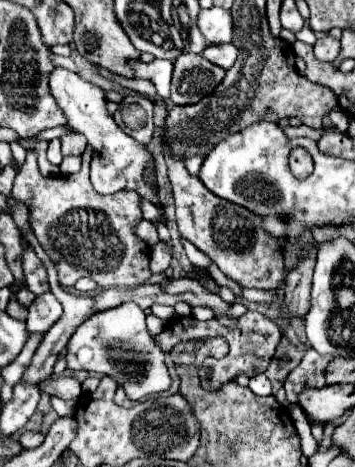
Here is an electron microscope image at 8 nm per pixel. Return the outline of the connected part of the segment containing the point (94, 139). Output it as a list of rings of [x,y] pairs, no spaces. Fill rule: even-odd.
[[[54,68],[50,72],[50,92],[68,120],[66,128],[84,134],[88,138],[88,144],[94,146],[98,152],[90,163],[90,180],[94,190],[100,194],[114,194],[118,190],[136,190],[140,196],[152,200],[158,208],[162,208],[154,190],[142,180],[142,172],[148,166],[152,152],[146,146],[138,144],[128,134],[124,134],[124,130],[114,122],[114,118],[106,110],[104,90],[82,80],[76,72],[70,72],[66,68]]]

